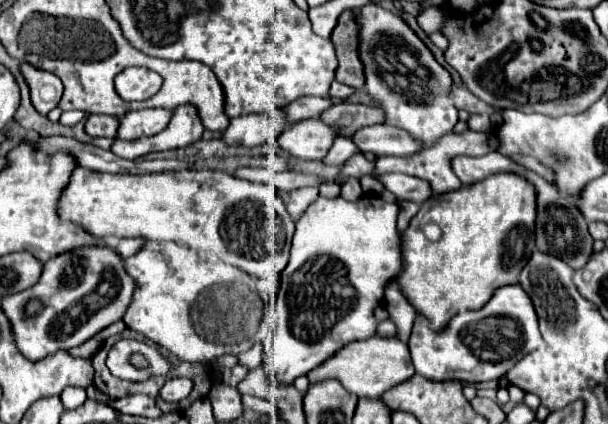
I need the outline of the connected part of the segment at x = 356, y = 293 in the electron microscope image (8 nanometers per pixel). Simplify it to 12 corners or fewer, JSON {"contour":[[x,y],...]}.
{"contour":[[396,203],[296,219],[266,369],[292,383],[376,333]]}

